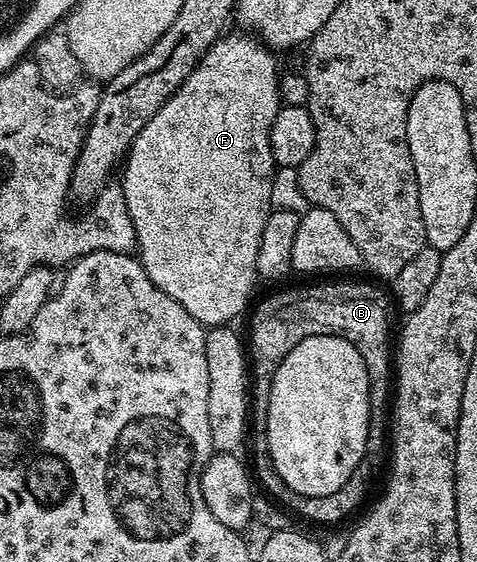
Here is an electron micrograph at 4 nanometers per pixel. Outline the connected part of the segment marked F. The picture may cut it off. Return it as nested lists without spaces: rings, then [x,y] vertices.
[[[239,34],[243,36],[224,35],[215,41],[201,58],[201,62],[189,74],[189,78],[183,80],[183,84],[170,96],[149,118],[149,122],[139,131],[137,138],[131,143],[131,150],[125,157],[125,167],[122,169],[123,193],[129,210],[129,218],[135,227],[135,243],[137,245],[137,256],[143,268],[149,274],[149,278],[165,294],[169,294],[193,318],[197,318],[204,326],[227,326],[232,323],[234,316],[239,316],[243,311],[248,311],[252,303],[251,291],[257,285],[257,246],[261,246],[261,230],[265,230],[268,212],[272,211],[271,195],[273,194],[273,178],[275,177],[276,162],[271,149],[271,127],[273,120],[277,118],[281,107],[280,77],[281,69],[275,65],[276,53],[260,42],[254,35]]]

